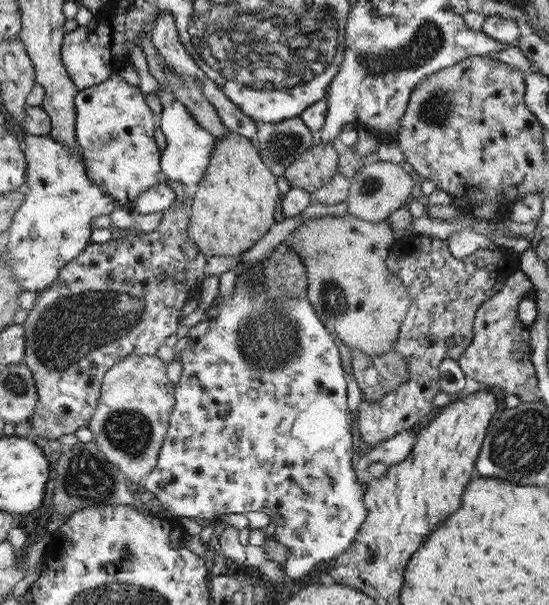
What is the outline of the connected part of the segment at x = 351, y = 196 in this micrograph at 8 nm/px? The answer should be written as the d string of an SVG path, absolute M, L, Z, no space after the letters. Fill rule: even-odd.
M379 159L365 163L353 178L347 198L348 214L358 216L369 222L386 221L390 215L404 205L406 197L411 195L415 182L401 165Z

